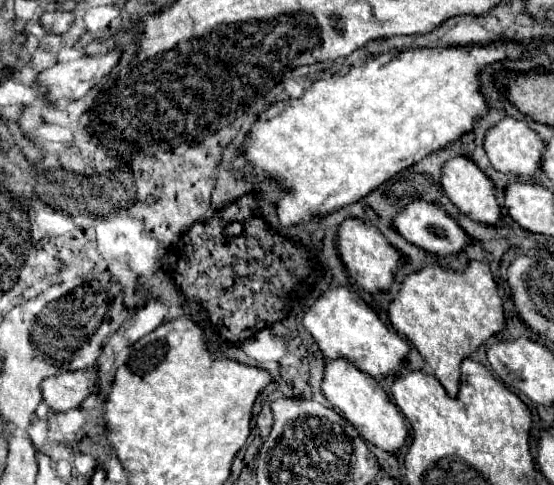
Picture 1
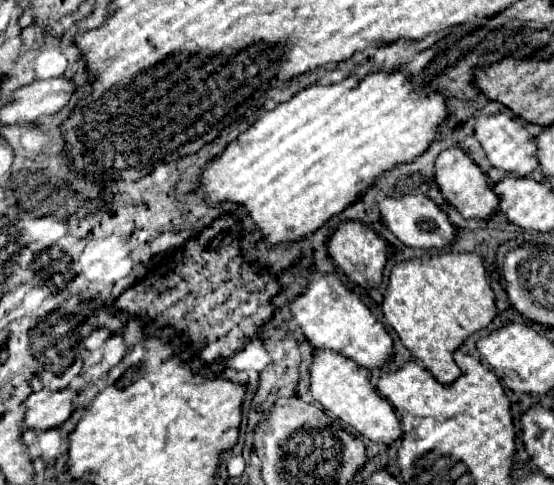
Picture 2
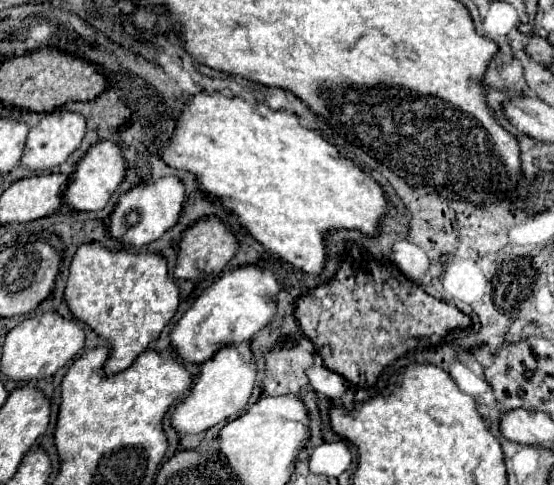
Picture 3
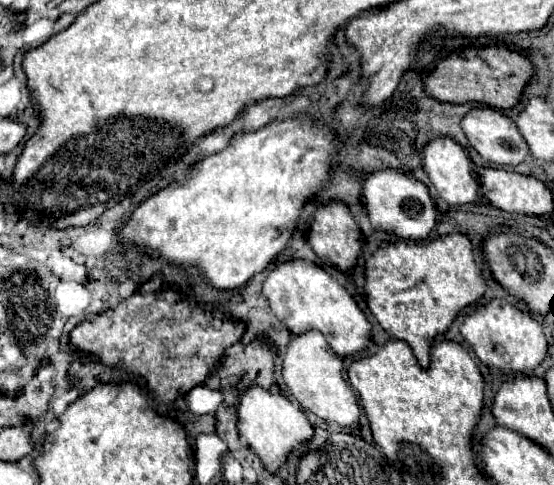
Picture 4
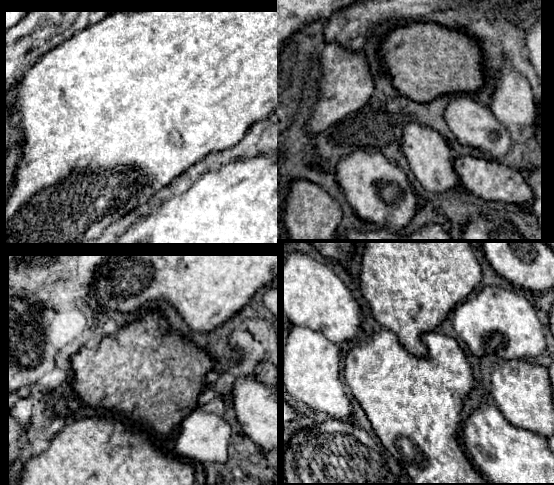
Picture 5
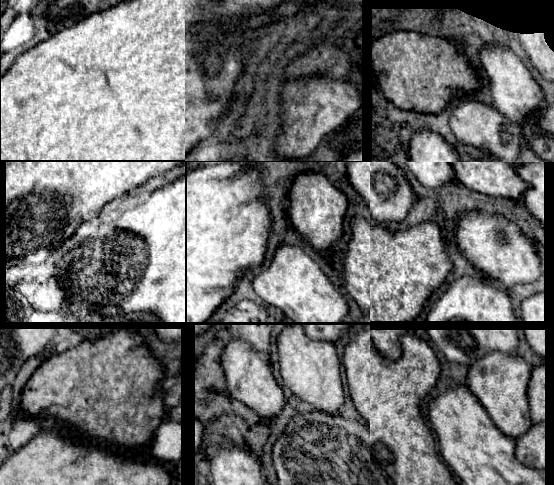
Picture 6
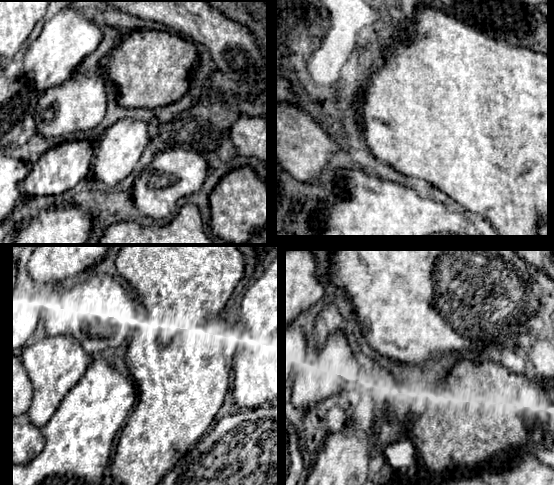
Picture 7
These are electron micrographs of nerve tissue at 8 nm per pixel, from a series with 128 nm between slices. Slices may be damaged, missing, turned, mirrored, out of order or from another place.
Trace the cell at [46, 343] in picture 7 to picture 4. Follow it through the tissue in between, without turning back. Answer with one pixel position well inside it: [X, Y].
[522, 403]

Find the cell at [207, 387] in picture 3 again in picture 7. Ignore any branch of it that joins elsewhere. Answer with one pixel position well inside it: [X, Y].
[265, 369]

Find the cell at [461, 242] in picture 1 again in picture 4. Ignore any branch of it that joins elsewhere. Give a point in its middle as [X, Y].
[394, 202]

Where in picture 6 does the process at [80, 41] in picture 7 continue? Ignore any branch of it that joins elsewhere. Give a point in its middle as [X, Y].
[515, 94]

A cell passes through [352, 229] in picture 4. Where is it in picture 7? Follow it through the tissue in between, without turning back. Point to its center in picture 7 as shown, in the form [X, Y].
[241, 205]

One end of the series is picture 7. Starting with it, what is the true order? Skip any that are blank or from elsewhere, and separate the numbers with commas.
7, 6, 5, 4, 3, 2, 1

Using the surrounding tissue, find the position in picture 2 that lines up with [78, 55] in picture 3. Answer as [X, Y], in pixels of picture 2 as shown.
[475, 55]

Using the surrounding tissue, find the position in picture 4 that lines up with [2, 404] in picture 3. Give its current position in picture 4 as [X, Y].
[551, 404]

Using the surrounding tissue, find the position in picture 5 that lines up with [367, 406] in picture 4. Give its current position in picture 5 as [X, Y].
[373, 404]

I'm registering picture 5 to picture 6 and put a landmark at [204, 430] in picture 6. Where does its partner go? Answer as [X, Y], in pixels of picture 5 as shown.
[203, 442]

